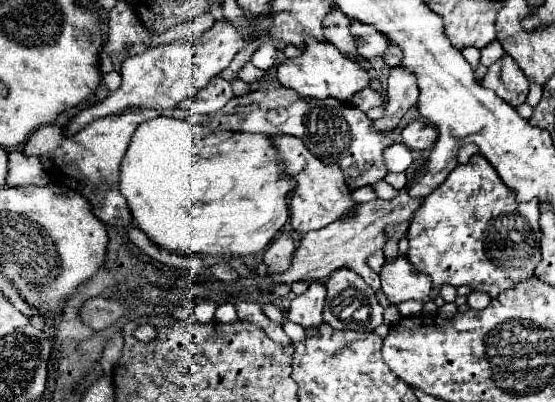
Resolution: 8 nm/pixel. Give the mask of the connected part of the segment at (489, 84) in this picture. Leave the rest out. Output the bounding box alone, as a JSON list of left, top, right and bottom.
[482,55,530,107]

